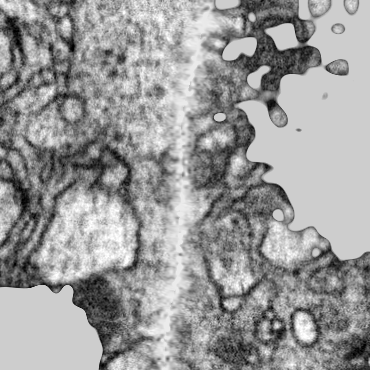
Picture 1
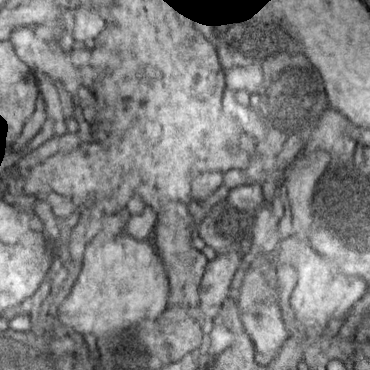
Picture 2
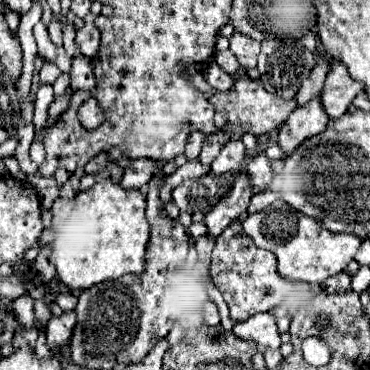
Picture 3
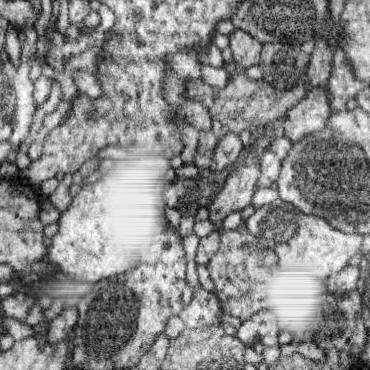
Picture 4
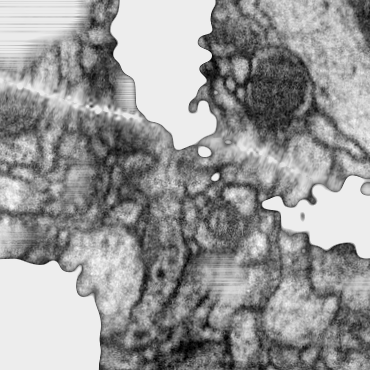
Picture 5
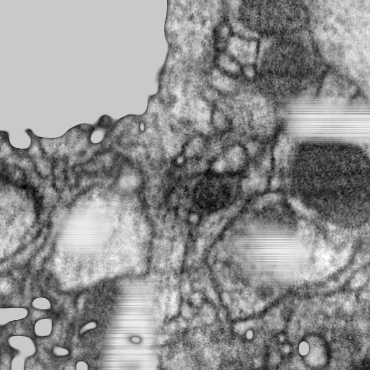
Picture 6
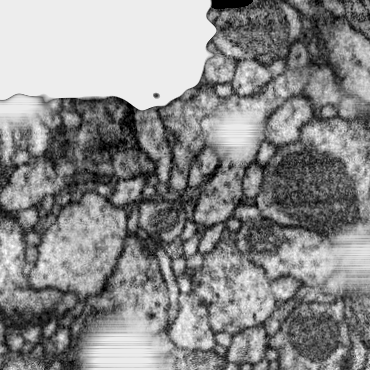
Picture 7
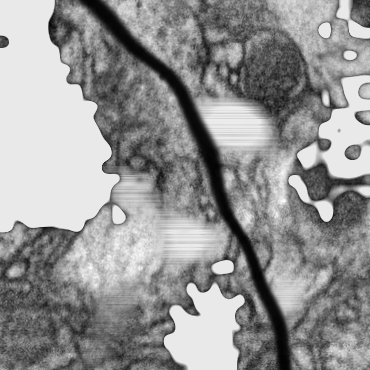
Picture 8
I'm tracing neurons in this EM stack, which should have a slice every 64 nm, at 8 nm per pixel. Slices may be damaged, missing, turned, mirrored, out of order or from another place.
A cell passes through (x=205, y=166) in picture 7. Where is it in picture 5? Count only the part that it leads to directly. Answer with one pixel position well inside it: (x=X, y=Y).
(x=245, y=199)

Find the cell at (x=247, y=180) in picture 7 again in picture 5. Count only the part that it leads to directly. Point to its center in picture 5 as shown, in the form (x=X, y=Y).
(x=255, y=250)

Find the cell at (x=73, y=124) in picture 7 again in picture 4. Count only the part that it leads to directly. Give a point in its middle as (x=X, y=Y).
(x=88, y=83)

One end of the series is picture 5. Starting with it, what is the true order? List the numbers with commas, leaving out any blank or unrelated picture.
5, 8, 2, 1, 6, 3, 4, 7

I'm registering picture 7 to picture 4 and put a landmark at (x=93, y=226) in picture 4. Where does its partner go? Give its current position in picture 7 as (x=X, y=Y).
(x=76, y=252)

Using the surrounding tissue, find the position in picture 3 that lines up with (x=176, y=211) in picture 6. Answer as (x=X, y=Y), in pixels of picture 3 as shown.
(x=178, y=211)

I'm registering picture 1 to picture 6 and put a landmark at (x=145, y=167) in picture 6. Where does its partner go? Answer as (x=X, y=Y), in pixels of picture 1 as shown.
(x=131, y=159)

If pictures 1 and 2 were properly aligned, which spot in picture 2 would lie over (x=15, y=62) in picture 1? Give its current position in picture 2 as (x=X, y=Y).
(x=37, y=112)

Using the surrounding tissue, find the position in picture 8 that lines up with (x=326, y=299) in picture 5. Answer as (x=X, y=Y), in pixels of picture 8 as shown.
(x=318, y=272)

